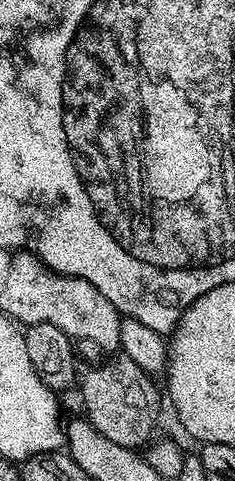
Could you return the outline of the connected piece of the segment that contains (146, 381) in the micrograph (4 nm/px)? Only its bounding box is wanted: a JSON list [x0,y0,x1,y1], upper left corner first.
[79,356,157,450]

